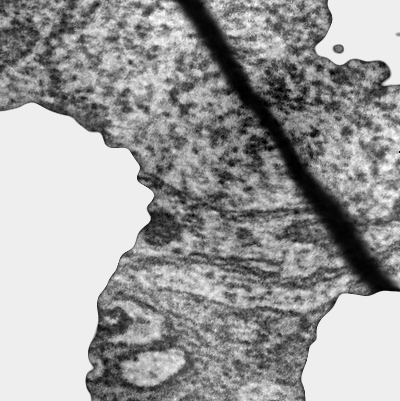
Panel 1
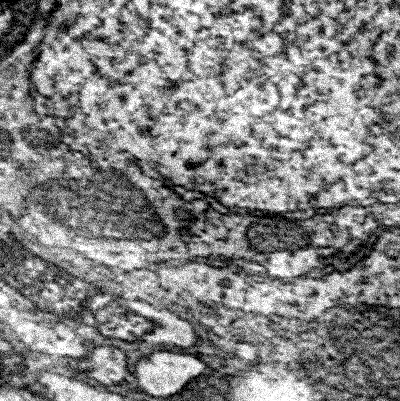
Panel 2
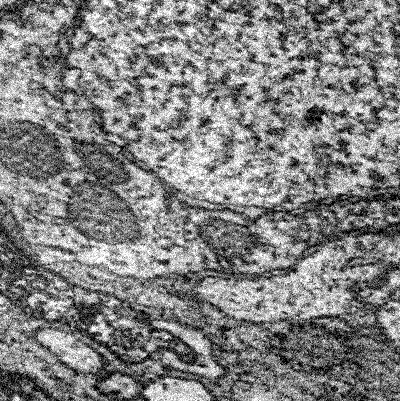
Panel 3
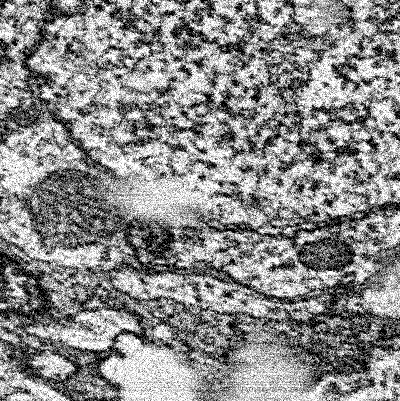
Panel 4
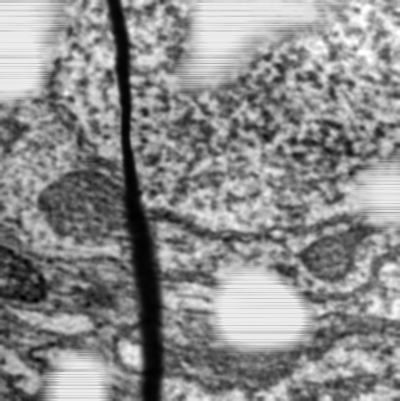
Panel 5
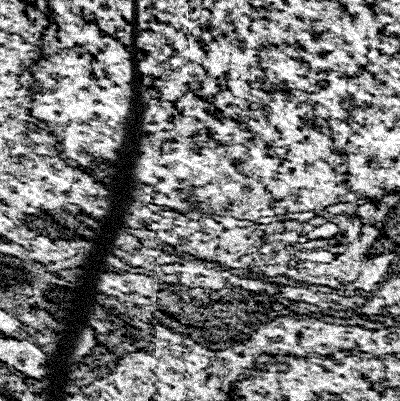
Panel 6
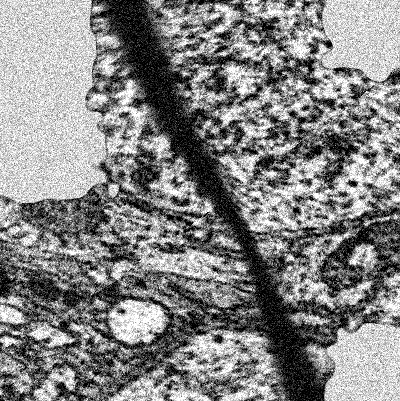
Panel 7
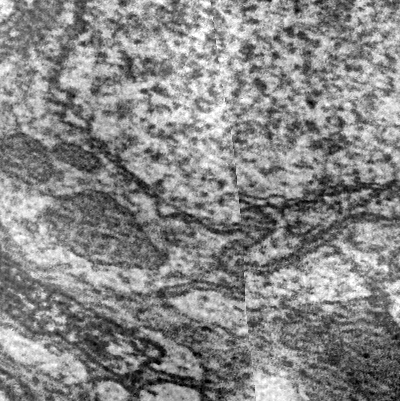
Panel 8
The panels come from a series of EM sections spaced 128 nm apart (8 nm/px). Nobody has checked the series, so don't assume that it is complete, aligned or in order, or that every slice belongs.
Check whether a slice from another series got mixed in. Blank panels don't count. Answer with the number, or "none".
none

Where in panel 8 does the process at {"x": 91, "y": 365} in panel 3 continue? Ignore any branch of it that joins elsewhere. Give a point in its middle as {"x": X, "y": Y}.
{"x": 60, "y": 365}

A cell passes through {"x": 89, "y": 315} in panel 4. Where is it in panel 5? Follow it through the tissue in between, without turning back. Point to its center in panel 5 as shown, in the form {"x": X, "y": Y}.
{"x": 68, "y": 325}

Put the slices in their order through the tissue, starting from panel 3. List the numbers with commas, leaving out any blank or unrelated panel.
3, 8, 2, 1, 4, 5, 7, 6

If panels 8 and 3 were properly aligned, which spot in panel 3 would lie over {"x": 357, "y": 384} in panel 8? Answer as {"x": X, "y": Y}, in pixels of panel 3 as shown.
{"x": 359, "y": 399}

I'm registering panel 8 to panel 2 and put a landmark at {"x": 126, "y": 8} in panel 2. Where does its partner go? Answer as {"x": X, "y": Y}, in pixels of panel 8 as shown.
{"x": 143, "y": 15}

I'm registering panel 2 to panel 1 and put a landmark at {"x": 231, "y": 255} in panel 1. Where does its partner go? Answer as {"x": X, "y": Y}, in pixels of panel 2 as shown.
{"x": 230, "y": 257}

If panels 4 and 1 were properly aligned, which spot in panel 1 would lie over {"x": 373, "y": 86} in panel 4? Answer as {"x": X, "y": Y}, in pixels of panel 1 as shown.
{"x": 353, "y": 99}

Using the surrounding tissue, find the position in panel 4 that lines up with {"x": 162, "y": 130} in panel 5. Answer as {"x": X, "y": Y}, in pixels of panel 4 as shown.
{"x": 173, "y": 128}

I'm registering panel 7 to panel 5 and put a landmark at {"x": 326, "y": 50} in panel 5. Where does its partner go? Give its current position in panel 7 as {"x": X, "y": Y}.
{"x": 306, "y": 69}

